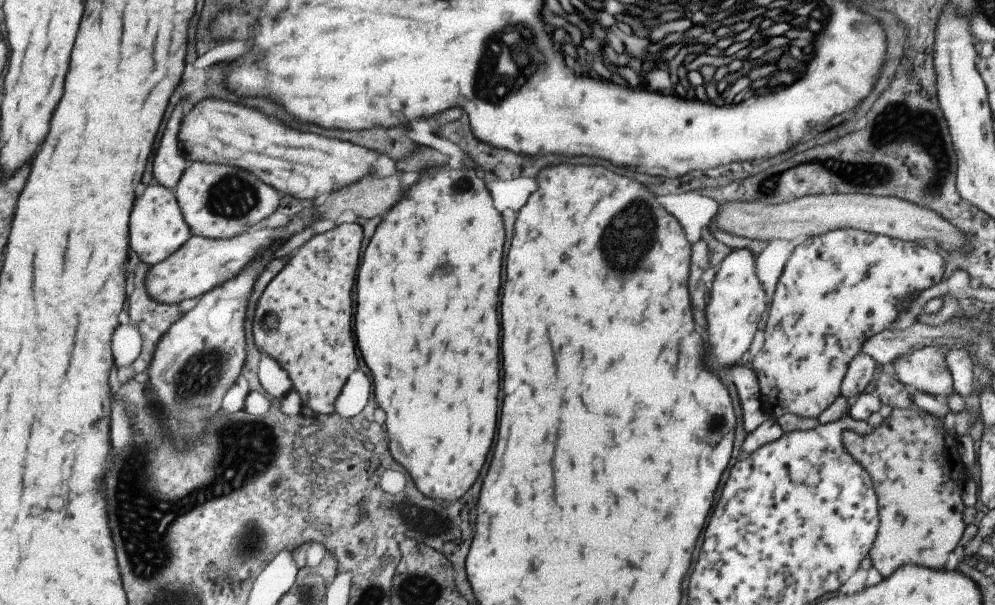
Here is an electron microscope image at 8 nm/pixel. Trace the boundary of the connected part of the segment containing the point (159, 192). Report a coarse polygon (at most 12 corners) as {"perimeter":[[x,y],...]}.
{"perimeter":[[147,184],[129,216],[141,262],[166,259],[191,236],[172,189]]}

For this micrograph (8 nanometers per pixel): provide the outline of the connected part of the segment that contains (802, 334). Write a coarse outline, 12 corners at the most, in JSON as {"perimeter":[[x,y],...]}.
{"perimeter":[[839,229],[793,249],[750,362],[817,418],[862,344],[943,280],[936,251]]}

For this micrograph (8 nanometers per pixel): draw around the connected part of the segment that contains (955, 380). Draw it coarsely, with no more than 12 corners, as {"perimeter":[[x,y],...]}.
{"perimeter":[[965,348],[945,354],[951,387],[972,392],[972,360]]}

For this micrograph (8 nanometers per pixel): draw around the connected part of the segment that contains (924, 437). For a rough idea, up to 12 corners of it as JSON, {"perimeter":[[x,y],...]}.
{"perimeter":[[892,407],[842,434],[867,473],[882,578],[943,569],[967,471],[942,419]]}

